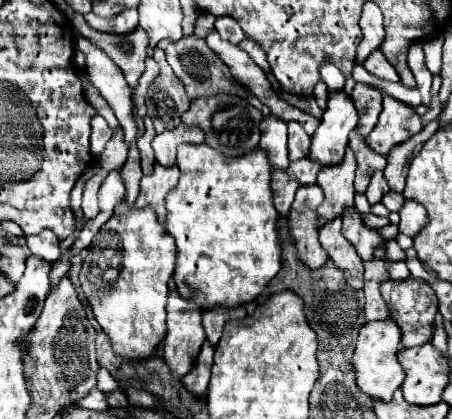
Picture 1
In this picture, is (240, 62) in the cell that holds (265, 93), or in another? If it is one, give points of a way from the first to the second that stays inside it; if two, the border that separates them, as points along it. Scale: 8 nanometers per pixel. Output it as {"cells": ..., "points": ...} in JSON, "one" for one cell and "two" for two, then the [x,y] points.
{"cells":"one","points":[[249,80]]}

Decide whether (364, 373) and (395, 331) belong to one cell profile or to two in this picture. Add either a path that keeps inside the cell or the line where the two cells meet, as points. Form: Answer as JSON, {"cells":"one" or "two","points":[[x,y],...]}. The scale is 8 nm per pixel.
{"cells":"one","points":[[374,352]]}

